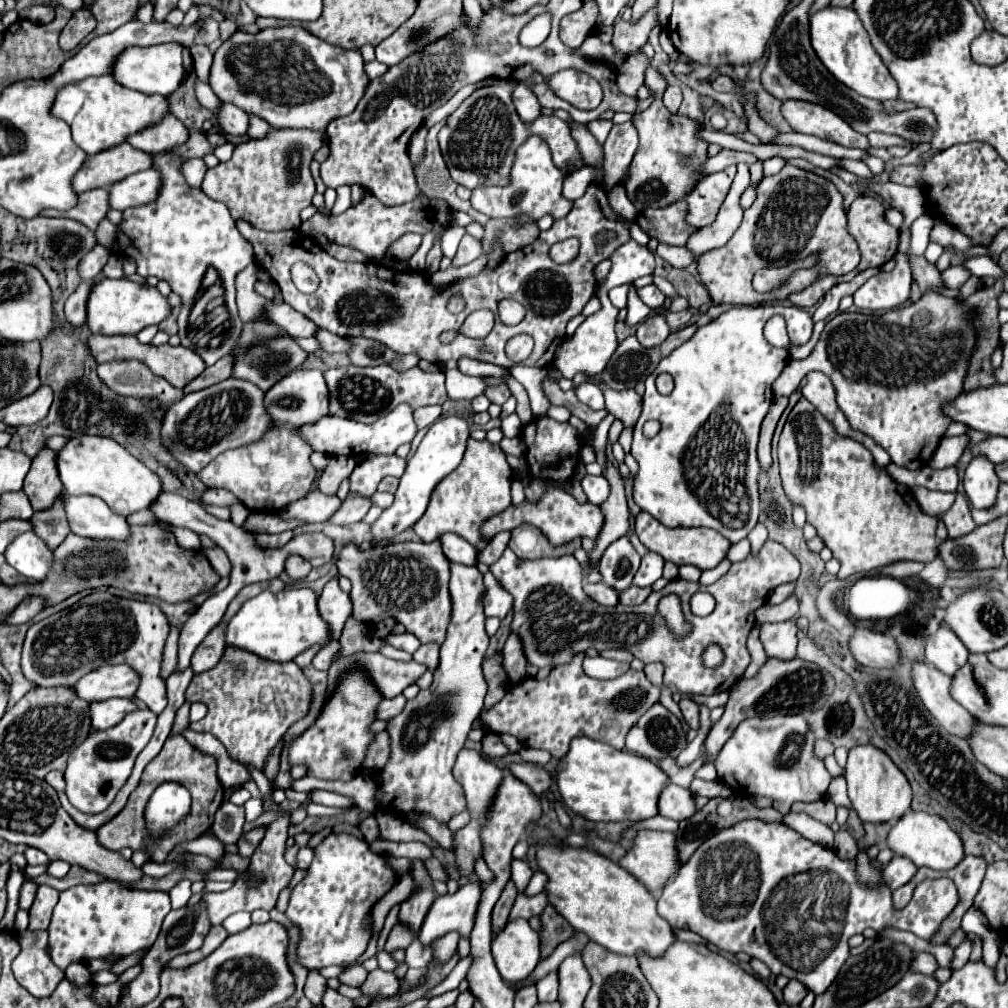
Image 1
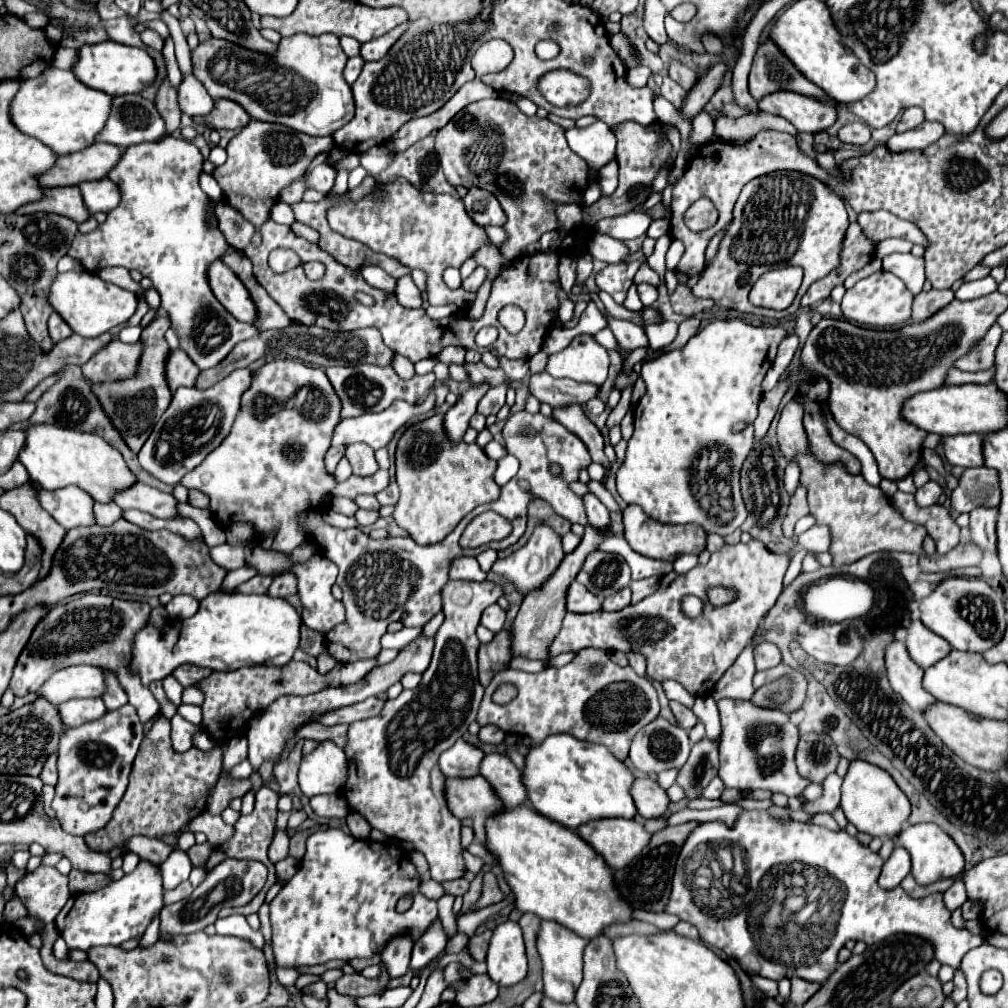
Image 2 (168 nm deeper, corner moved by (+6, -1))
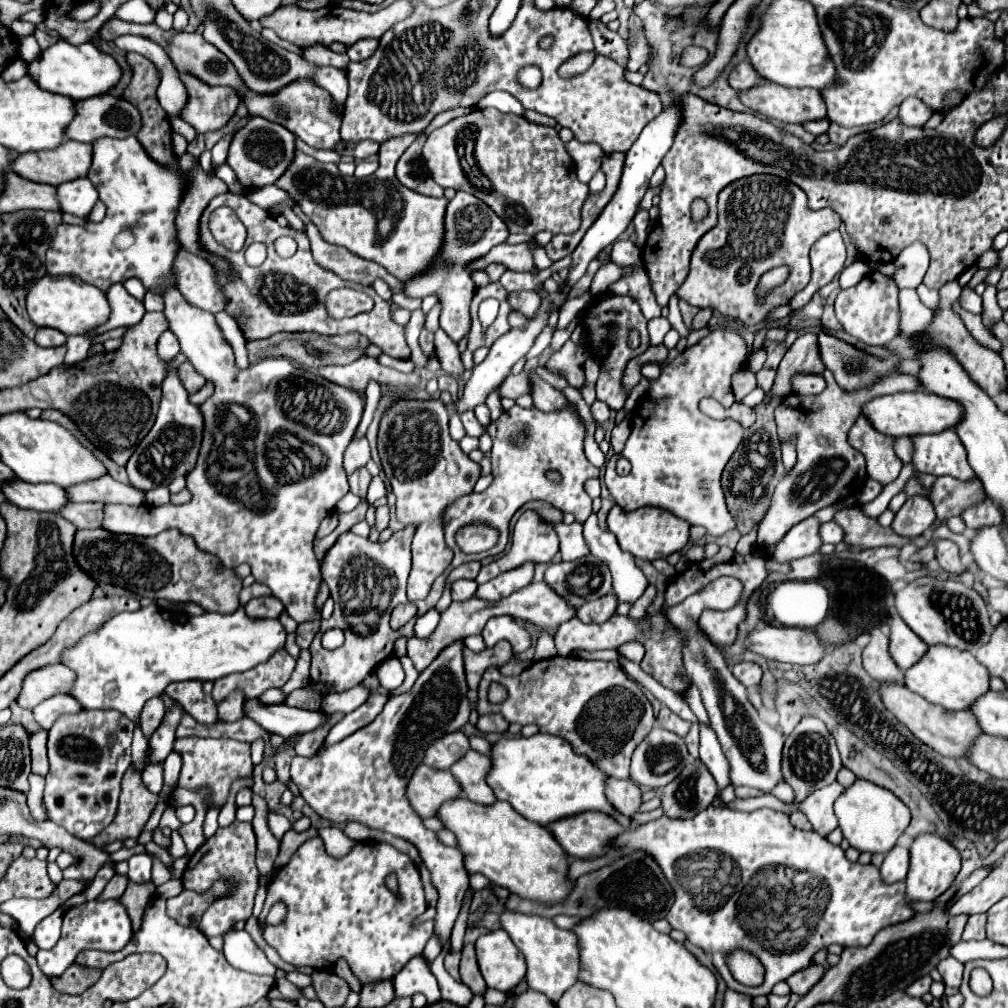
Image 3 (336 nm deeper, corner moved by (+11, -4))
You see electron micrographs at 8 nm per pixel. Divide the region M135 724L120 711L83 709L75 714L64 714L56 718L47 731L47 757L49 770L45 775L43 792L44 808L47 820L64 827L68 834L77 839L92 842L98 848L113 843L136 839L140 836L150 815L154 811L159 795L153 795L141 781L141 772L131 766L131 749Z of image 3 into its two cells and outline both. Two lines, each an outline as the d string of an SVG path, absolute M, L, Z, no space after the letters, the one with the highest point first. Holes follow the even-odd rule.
M83 709L75 714L64 714L56 718L47 731L47 757L49 770L45 775L43 792L44 808L47 820L54 821L64 827L68 834L77 839L91 842L96 835L102 833L117 815L121 782L126 770L131 766L131 749L135 724L120 711Z
M130 766L122 778L121 795L114 822L96 835L91 841L92 844L103 848L113 841L136 839L152 815L159 800L158 796L146 789L141 781L141 772Z

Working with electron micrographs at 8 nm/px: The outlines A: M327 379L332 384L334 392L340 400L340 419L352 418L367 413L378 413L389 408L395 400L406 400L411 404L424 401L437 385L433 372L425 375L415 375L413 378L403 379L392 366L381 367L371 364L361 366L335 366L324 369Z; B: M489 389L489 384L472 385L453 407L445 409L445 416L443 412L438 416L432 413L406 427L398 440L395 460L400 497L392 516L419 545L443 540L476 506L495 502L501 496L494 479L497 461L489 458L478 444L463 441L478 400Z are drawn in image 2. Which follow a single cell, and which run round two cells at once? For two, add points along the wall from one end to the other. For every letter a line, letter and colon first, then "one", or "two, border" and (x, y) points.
A: one
B: two, border (441, 414), (441, 430), (444, 438), (454, 444), (462, 441)

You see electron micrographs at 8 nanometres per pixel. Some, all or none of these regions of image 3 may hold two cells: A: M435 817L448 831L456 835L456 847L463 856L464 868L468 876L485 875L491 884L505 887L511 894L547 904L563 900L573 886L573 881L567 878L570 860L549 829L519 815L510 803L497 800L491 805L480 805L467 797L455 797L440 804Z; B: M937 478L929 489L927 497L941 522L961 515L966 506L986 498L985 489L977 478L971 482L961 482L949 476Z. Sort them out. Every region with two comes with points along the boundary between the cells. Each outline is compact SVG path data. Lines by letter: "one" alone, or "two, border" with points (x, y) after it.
A: one
B: one

